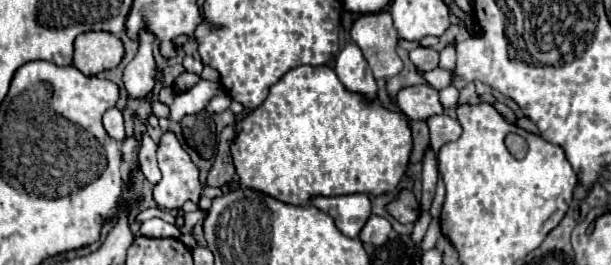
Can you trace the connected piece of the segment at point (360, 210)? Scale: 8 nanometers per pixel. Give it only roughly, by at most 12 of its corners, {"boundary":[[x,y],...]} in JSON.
{"boundary":[[366,194],[312,196],[338,230],[356,238],[370,218]]}

